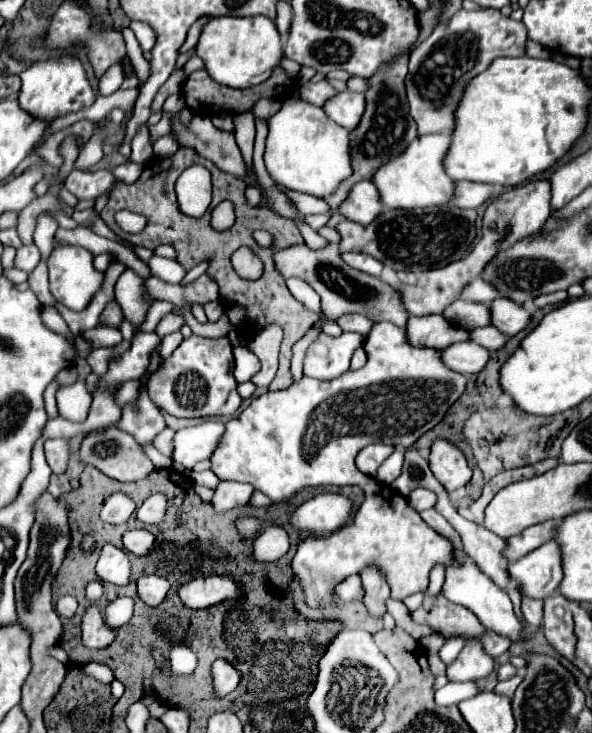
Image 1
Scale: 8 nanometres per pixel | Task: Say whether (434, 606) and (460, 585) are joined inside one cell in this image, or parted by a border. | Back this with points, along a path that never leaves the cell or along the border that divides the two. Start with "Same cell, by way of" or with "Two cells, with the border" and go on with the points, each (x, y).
Two cells, with the border (442, 591), (450, 601), (463, 605), (472, 613), (475, 613), (480, 623), (487, 630)

